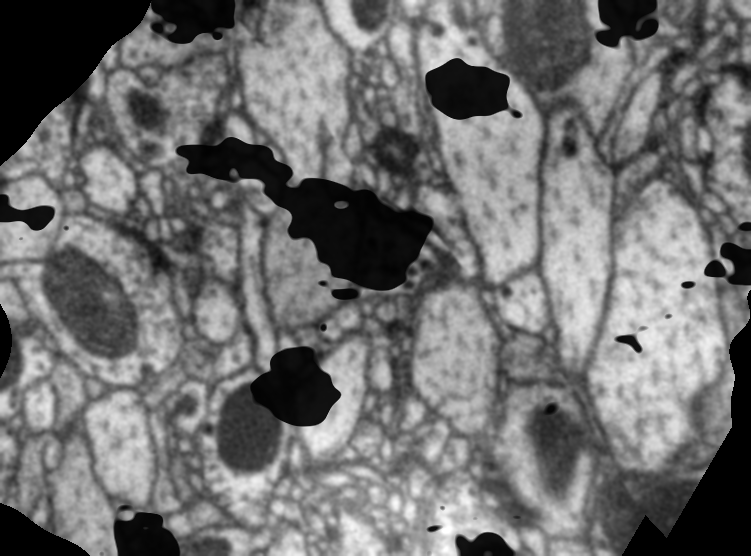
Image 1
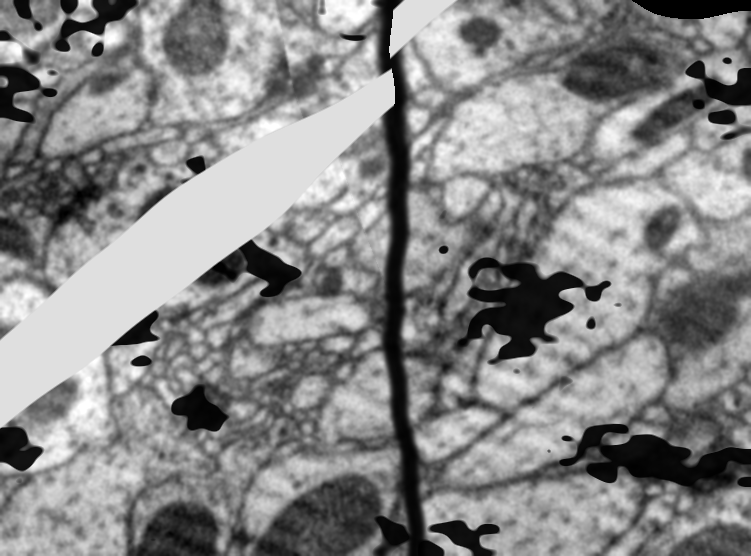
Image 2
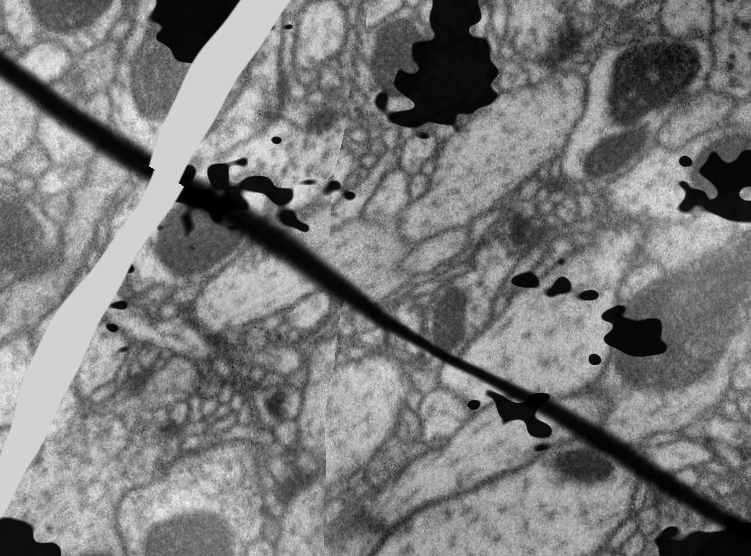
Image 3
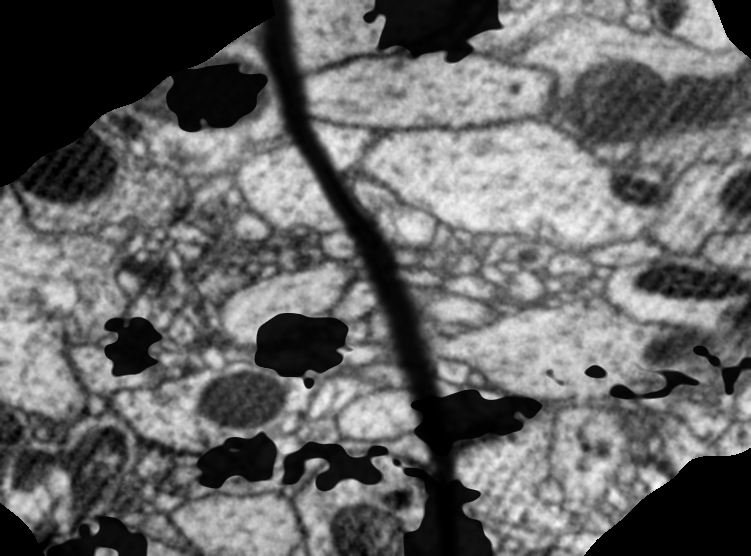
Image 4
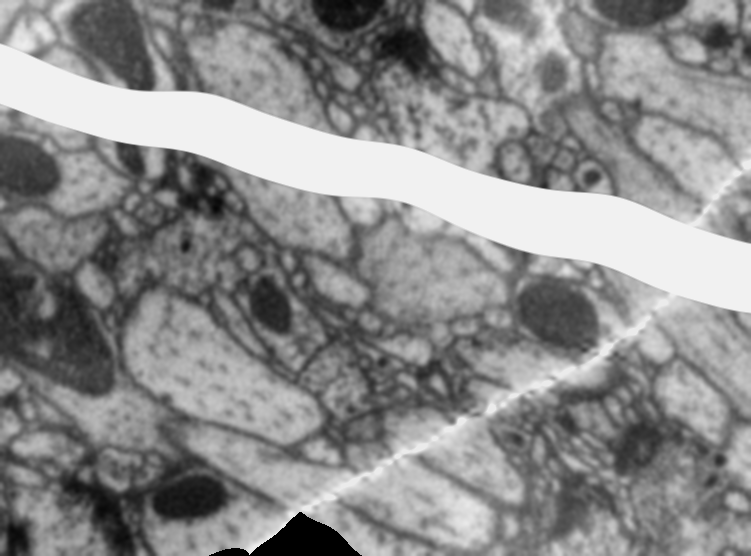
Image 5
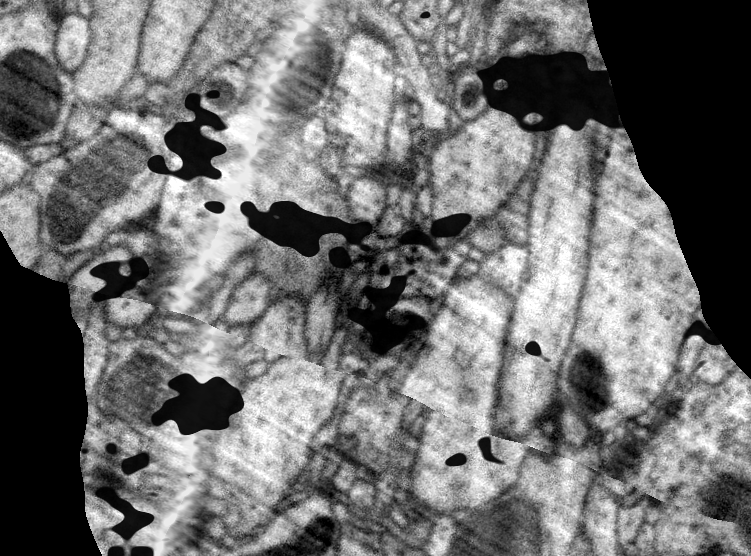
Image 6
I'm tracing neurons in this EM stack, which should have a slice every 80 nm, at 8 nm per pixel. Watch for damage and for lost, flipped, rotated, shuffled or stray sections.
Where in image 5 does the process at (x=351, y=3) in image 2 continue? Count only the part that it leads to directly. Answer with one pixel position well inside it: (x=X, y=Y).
(x=450, y=33)

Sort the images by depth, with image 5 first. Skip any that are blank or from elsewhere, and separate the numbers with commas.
5, 6, 3, 1, 4, 2

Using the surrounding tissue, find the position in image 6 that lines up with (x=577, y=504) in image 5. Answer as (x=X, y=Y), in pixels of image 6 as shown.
(x=518, y=15)

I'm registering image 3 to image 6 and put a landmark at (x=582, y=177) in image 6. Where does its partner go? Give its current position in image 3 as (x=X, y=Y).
(x=375, y=527)

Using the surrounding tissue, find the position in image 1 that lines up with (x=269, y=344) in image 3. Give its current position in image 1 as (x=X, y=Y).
(x=382, y=430)

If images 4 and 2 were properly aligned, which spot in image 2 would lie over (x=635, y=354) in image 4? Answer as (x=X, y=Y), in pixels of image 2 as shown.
(x=567, y=92)

